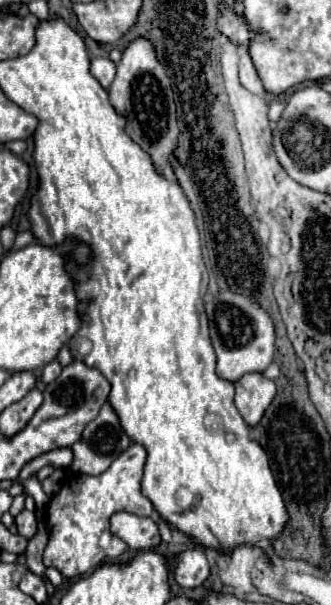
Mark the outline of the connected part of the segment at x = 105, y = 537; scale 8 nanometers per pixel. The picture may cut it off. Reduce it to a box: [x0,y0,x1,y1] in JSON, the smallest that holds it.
[44,444,154,578]

